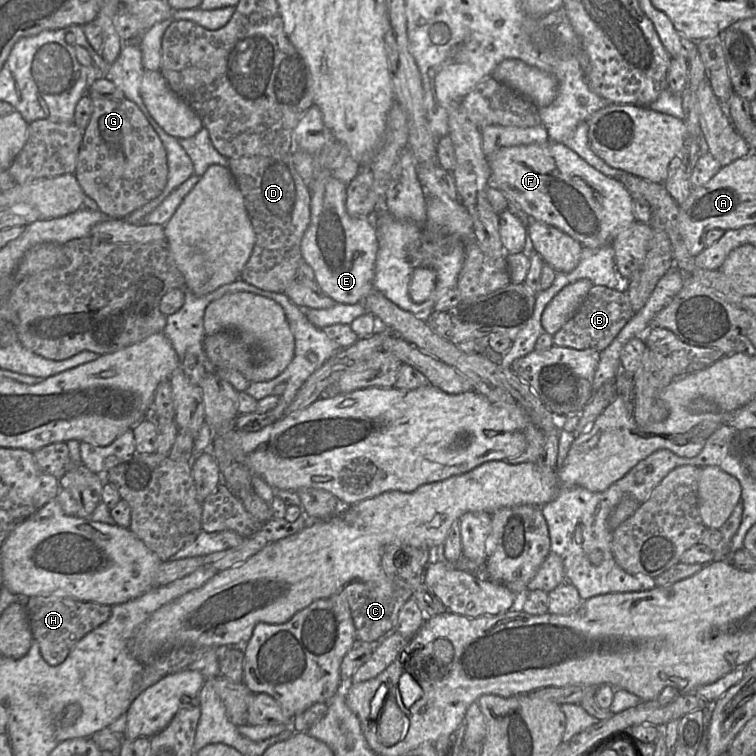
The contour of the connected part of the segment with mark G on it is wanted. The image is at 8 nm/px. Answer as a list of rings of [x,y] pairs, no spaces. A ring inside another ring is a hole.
[[[126,98],[91,100],[92,113],[83,131],[74,176],[84,194],[95,201],[97,209],[111,219],[123,219],[163,191],[168,175],[166,152],[158,135],[134,102]]]

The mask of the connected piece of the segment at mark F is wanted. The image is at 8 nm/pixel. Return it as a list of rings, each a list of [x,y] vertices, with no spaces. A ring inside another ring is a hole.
[[[548,141],[545,144],[529,144],[504,147],[487,157],[491,172],[491,184],[509,201],[513,201],[530,219],[544,222],[565,232],[583,247],[599,248],[611,245],[614,237],[636,221],[633,198],[616,178],[606,176],[589,165],[567,145]]]

